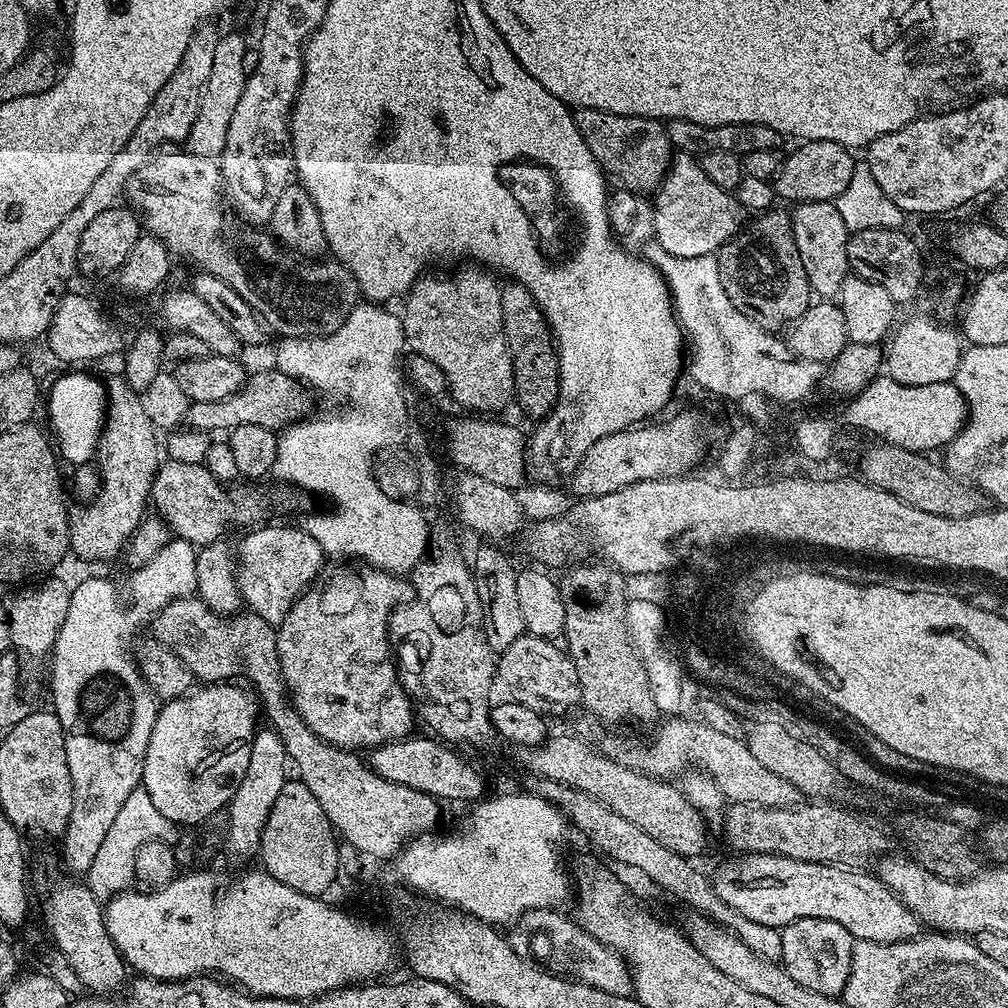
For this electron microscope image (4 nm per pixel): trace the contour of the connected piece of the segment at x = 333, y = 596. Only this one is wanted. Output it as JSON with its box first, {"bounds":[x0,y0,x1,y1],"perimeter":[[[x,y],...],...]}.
{"bounds":[276,566,414,750],"perimeter":[[[371,566],[363,569],[365,572],[336,572],[332,576],[332,581],[325,588],[309,590],[300,599],[294,602],[290,614],[276,628],[278,638],[278,662],[282,670],[282,678],[288,687],[288,695],[292,698],[292,706],[298,710],[302,722],[314,730],[325,743],[335,744],[340,748],[349,750],[371,749],[378,745],[386,744],[391,740],[405,739],[412,728],[412,712],[414,716],[414,704],[407,692],[404,691],[403,684],[400,683],[399,675],[396,671],[396,661],[390,658],[390,641],[388,639],[388,620],[392,617],[393,610],[405,603],[410,596],[410,584],[407,579],[399,575],[377,570]]]}

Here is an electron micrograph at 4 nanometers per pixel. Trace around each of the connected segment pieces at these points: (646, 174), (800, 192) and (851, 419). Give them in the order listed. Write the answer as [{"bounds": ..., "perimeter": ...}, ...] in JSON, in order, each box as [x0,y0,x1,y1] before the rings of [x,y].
[{"bounds":[572,107,674,196],"perimeter":[[[577,107],[572,121],[578,126],[583,141],[589,146],[601,169],[618,179],[625,190],[643,196],[660,187],[672,162],[674,149],[665,125],[655,117],[610,114],[593,108]]]},{"bounds":[774,140,858,202],"perimeter":[[[806,140],[795,145],[789,156],[783,157],[780,170],[774,177],[774,192],[777,197],[791,202],[835,201],[846,190],[858,163],[857,157],[838,142]]]},{"bounds":[844,374,967,454],"perimeter":[[[878,374],[859,395],[853,397],[847,404],[849,406],[844,418],[848,425],[874,435],[872,437],[883,443],[921,454],[930,454],[932,450],[951,445],[967,421],[967,404],[953,381],[930,383],[925,386],[906,386],[894,382],[886,374]]]}]

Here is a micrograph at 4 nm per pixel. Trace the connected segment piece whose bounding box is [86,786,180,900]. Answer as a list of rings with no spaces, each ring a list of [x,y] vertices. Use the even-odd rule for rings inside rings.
[[[142,786],[130,792],[122,804],[114,823],[110,826],[105,839],[94,854],[90,870],[86,874],[86,883],[99,900],[106,900],[123,891],[127,891],[135,881],[136,852],[150,841],[162,840],[175,845],[179,840],[179,827],[159,814],[158,808],[150,799],[150,794]]]

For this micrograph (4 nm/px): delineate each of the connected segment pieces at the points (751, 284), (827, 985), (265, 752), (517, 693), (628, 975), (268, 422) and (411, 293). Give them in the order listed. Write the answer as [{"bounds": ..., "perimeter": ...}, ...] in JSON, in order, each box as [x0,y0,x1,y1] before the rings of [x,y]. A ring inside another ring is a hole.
[{"bounds":[715,211,814,333],"perimeter":[[[761,211],[753,224],[745,223],[731,240],[722,245],[715,257],[726,298],[730,298],[750,322],[768,332],[779,333],[807,311],[814,293],[795,246],[791,215],[787,211],[776,211]]]},{"bounds":[781,918,852,997],"perimeter":[[[806,918],[796,920],[781,931],[782,967],[788,971],[790,978],[803,988],[814,990],[818,994],[839,997],[846,986],[846,978],[852,965],[852,935],[838,922]]]},{"bounds":[226,730,290,857],"perimeter":[[[271,730],[257,731],[250,746],[250,762],[246,766],[246,774],[242,774],[242,782],[236,787],[236,793],[232,795],[232,801],[226,809],[228,814],[226,848],[234,855],[255,857],[259,853],[266,818],[279,792],[282,791],[284,781],[289,779],[289,776],[290,761],[280,735]]]},{"bounds":[498,634,581,714],"perimeter":[[[527,634],[519,636],[510,646],[506,646],[498,656],[498,680],[502,685],[508,687],[507,695],[511,699],[517,700],[520,704],[530,706],[533,710],[541,714],[548,712],[564,712],[567,708],[572,708],[575,704],[581,703],[580,683],[578,682],[578,670],[574,670],[574,662],[568,657],[567,651],[560,648],[547,636],[529,636]]]},{"bounds":[522,908,632,996],"perimeter":[[[534,908],[525,912],[522,925],[528,932],[541,932],[550,943],[556,947],[556,952],[568,963],[573,977],[579,978],[591,988],[606,990],[606,994],[615,996],[630,996],[632,991],[632,970],[624,957],[615,948],[607,948],[598,938],[594,938],[586,929],[580,927],[575,919],[564,917],[565,913],[551,908]]]},{"bounds":[187,372,312,432],"perimeter":[[[256,372],[247,377],[244,387],[240,388],[230,398],[222,398],[218,402],[189,403],[187,423],[195,431],[214,432],[225,430],[230,432],[238,426],[266,426],[273,430],[283,430],[293,424],[300,423],[309,415],[308,407],[312,400],[309,389],[299,380],[288,376],[285,372]]]},{"bounds":[400,266,514,414],"perimeter":[[[460,266],[468,268],[460,268],[457,272],[452,272],[449,276],[428,276],[432,274],[421,275],[419,280],[412,283],[412,287],[408,289],[403,297],[404,312],[400,316],[400,321],[404,327],[404,343],[413,353],[425,356],[434,362],[436,366],[445,374],[445,382],[447,384],[447,395],[452,395],[458,403],[461,404],[461,409],[467,410],[472,414],[496,414],[500,407],[507,400],[511,401],[514,396],[514,370],[512,369],[512,359],[510,358],[510,350],[508,349],[508,339],[504,333],[504,323],[502,322],[502,298],[500,297],[501,285],[495,284],[491,280],[493,277],[489,275],[483,267],[480,266]]]}]

